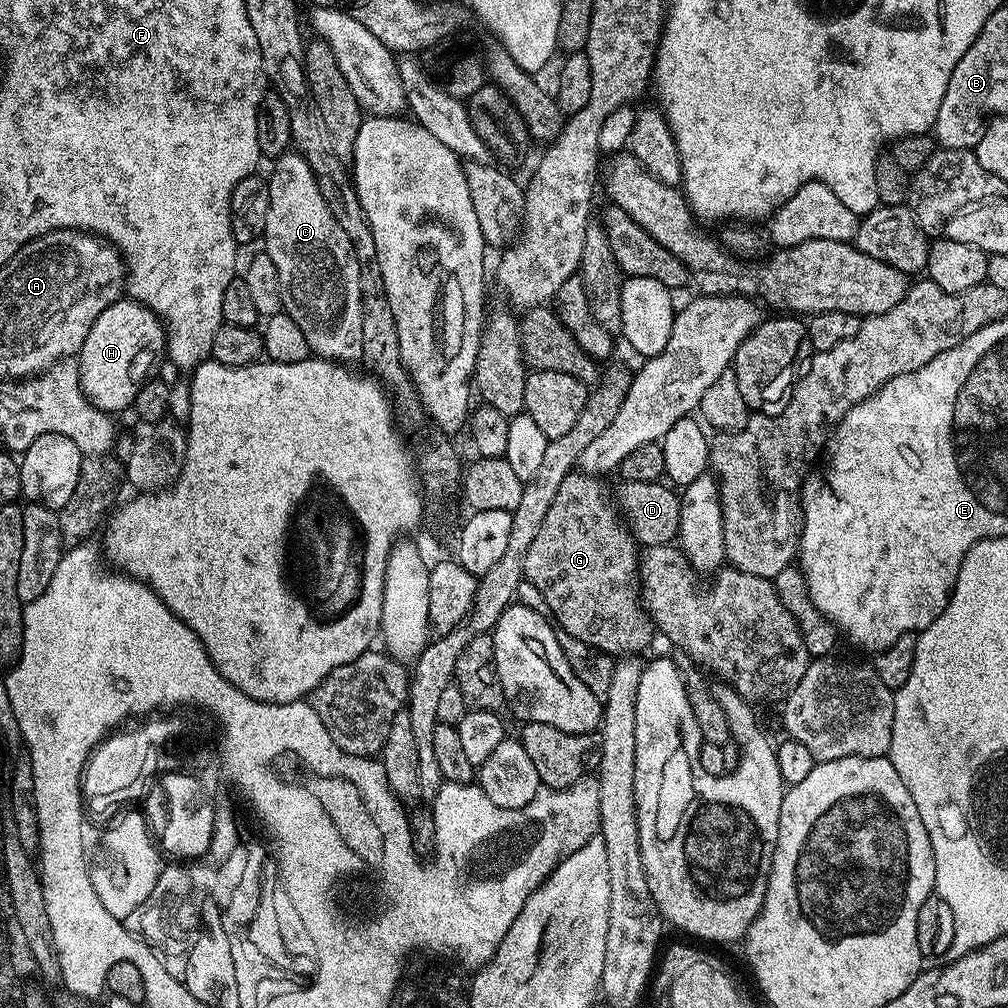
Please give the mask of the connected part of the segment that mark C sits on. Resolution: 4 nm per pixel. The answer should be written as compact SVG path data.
M289 150L275 157L273 164L272 176L267 177L270 214L266 214L262 248L278 270L280 303L306 334L309 353L337 362L344 360L351 352L359 353L364 343L354 246L330 214L308 159L299 151Z

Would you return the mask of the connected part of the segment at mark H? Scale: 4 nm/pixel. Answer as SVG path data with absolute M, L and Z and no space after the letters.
M115 300L106 306L106 310L102 310L102 314L98 314L98 322L90 326L90 334L86 334L86 342L82 342L78 353L80 385L88 401L107 414L115 414L123 408L131 409L138 390L142 390L165 356L164 320L138 300Z

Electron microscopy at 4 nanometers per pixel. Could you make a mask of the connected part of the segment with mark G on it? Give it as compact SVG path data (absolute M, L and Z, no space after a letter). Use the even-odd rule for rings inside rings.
M574 470L570 474L566 474L566 478L562 478L562 486L558 486L558 494L554 494L554 502L550 502L550 510L546 510L546 518L542 518L542 526L538 526L538 534L534 534L534 540L530 542L530 546L524 555L523 579L530 581L534 586L538 586L542 598L546 598L548 612L551 619L558 625L559 631L570 634L590 650L596 651L597 648L598 651L605 652L608 656L624 656L627 652L642 651L651 642L652 636L657 635L657 630L642 599L642 589L640 587L641 549L638 547L636 537L632 535L632 530L628 527L625 517L618 507L617 497L615 500L612 497L611 490L600 480L603 479L599 475L583 470Z

